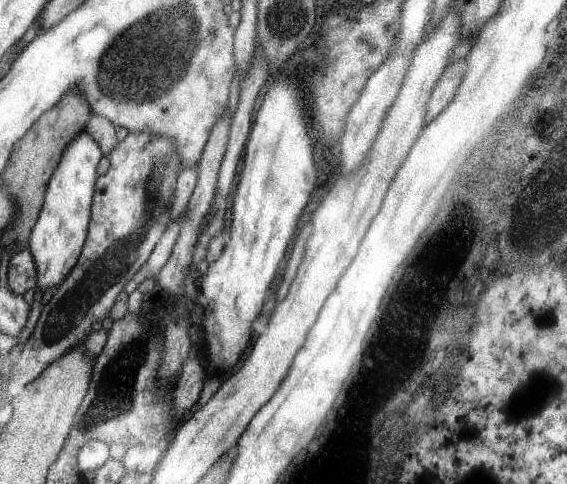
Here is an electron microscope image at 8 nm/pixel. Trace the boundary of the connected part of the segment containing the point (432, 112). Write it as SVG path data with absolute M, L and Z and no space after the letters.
M465 58L451 61L447 65L446 71L442 73L442 77L435 84L433 95L430 96L426 113L427 124L433 121L451 103L455 93L457 93L457 87L461 83L462 77L465 75L465 69L467 69Z

